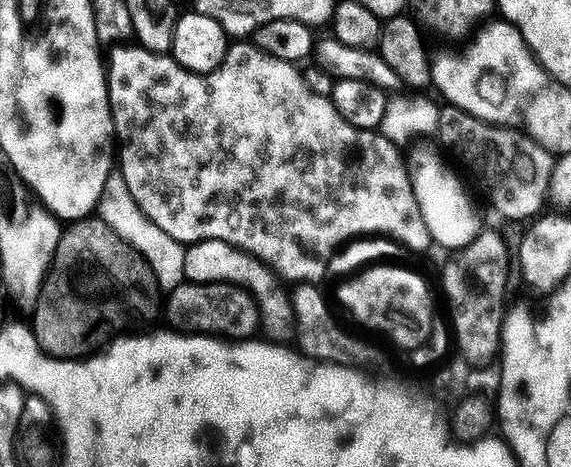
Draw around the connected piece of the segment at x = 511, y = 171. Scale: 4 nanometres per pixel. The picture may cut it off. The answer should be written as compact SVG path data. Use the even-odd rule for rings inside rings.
M444 104L440 106L436 134L441 144L452 150L453 156L464 165L463 173L476 181L477 188L502 217L532 220L545 209L544 202L546 206L550 198L554 155L523 129L483 122L462 108Z

